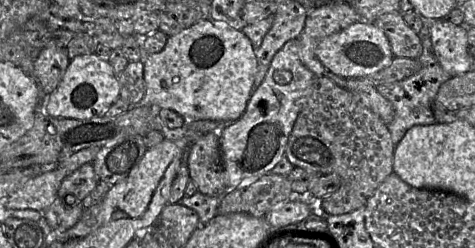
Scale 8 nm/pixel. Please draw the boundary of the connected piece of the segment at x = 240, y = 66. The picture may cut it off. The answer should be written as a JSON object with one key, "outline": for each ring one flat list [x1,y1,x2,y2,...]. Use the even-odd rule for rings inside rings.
{"outline":[[211,18,199,21,168,37,167,44,161,52,148,55,144,62,146,93,139,105,173,110,183,116,186,123,195,120,223,123,237,121,245,113,252,95,256,65,255,50,241,30,235,30]]}

